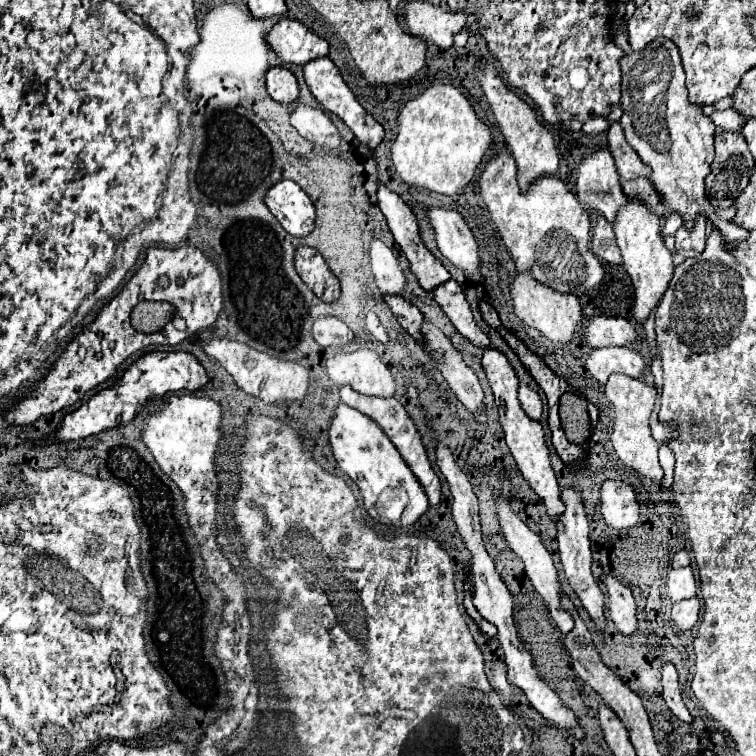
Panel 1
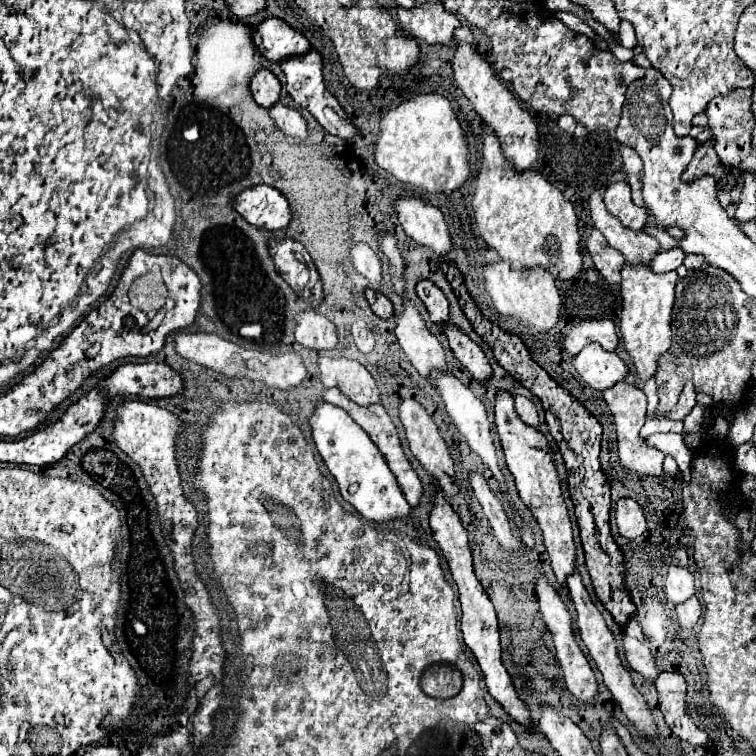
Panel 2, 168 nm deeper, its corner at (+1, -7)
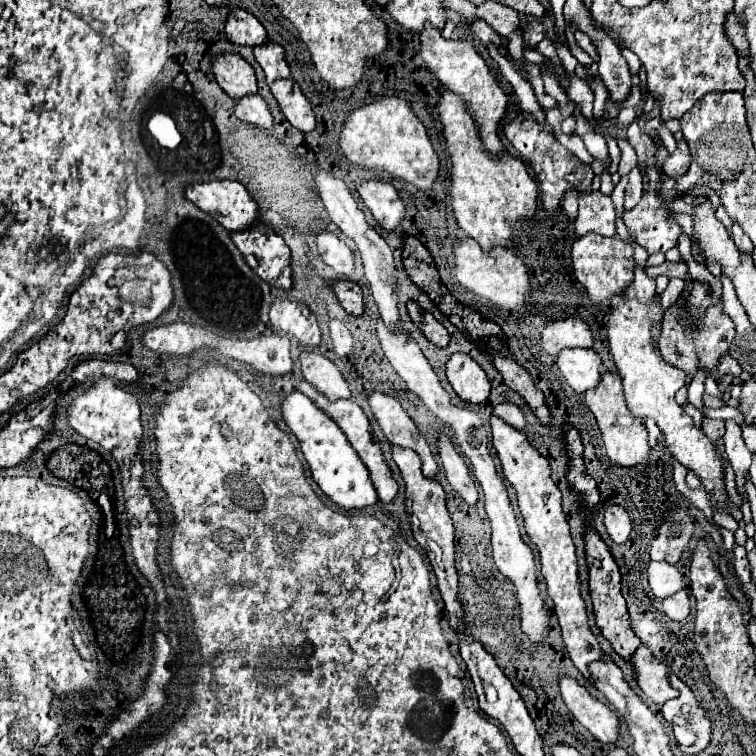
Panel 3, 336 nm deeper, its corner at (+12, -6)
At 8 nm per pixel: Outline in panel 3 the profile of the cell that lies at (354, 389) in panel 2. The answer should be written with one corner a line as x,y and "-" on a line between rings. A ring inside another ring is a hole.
300,352
300,370
304,374
304,380
310,382
330,402
352,398
350,388
342,378
340,370
326,356
316,352

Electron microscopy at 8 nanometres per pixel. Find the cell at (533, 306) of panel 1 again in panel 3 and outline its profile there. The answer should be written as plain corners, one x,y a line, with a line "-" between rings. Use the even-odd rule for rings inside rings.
468,236
460,238
454,244
454,270
456,270
456,280
460,282
460,286
464,286
476,296
490,300
492,304
500,308
520,310
524,304
524,298
530,292
528,268
522,264
522,260
512,250
496,246
492,248
492,252
484,252
480,244
476,244

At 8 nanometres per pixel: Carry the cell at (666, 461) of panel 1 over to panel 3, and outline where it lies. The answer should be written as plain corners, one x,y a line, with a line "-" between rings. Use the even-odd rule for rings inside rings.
647,418
645,426
648,431
648,443
651,448
656,448
658,444
658,438
661,436
661,431
658,428
656,422
652,418

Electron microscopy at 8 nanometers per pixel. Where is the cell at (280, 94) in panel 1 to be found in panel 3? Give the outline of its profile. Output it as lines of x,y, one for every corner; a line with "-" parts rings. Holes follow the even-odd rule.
218,54
212,58
212,72
218,86
232,98
256,94
256,76
252,66
238,54

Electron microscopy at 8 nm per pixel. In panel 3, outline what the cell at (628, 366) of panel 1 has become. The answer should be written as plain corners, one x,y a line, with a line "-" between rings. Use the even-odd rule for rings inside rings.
566,348
556,356
556,364
564,380
576,390
586,392
600,382
600,356
594,350

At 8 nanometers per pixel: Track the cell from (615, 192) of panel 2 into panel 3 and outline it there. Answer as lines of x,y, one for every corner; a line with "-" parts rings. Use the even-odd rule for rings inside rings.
602,192
582,194
578,218
574,222
574,232
576,236
584,236
588,232
594,232
600,236
614,236
616,234
614,218
616,218
616,212
610,196
604,196

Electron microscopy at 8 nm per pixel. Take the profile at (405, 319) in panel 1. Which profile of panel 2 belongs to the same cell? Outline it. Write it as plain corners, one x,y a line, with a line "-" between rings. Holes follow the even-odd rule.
367,289
365,291
365,297
367,301
371,303
371,309
375,311
375,315
379,315
381,319
391,319
395,317
395,311
393,311
393,303
379,291
373,291
373,289

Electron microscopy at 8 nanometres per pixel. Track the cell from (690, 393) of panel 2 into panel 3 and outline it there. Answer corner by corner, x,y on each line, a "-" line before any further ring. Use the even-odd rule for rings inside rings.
620,296
618,306
614,306
610,314
608,342
610,342
610,352
614,356
616,368
622,376
626,404
634,416
656,420
658,428
664,434
668,454
676,462
680,462
688,472
694,472
700,478
702,486
710,496
712,510
726,512
740,522
740,508
734,506
730,496
726,494
722,466
720,466
720,458
714,452
714,444
710,442
710,438
704,436
700,428
694,426
692,418
674,400
674,394
684,386
686,374
676,366
660,360
660,356
652,350
652,328
658,320
662,320
662,308
654,300
650,304
642,304
636,300
628,300
626,296

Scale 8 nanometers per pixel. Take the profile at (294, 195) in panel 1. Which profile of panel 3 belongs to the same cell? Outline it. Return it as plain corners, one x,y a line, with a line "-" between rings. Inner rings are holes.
232,180
194,182
184,188
184,198
210,214
226,230
244,230
258,220
258,206
242,184

